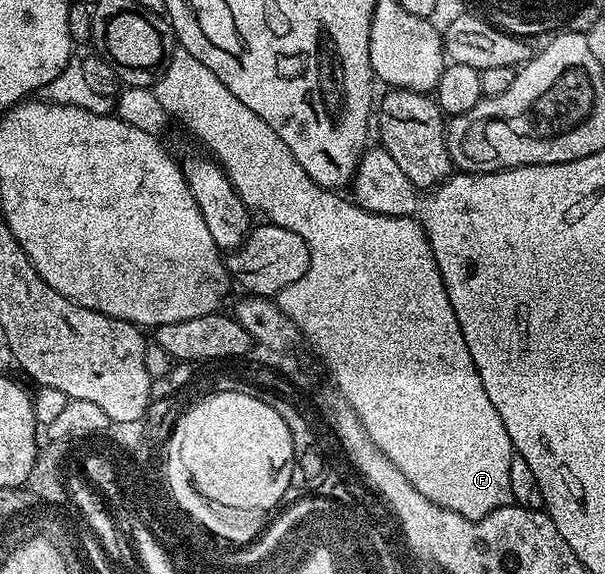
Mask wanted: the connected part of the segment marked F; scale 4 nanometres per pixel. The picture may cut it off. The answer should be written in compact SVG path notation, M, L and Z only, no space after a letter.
M178 46L173 50L164 66L164 72L155 82L154 93L169 117L176 119L177 116L209 148L207 151L224 169L225 175L230 178L230 182L236 188L236 193L240 195L248 209L256 211L257 208L258 211L265 212L268 215L265 217L271 223L294 230L294 234L302 234L302 238L308 243L310 270L306 270L306 274L302 274L302 278L298 278L298 282L290 282L290 286L286 286L276 293L274 297L276 305L293 325L297 324L300 327L301 334L309 340L307 343L311 348L322 353L320 359L327 358L328 364L332 365L333 372L338 375L344 393L347 393L352 404L359 409L360 416L363 416L368 432L375 437L376 443L384 448L385 453L393 455L393 460L400 466L402 475L405 476L410 488L416 491L415 495L429 499L440 508L454 510L467 520L475 521L494 510L505 508L507 504L513 503L510 490L510 458L514 454L514 449L510 442L510 434L506 434L506 426L502 426L502 418L498 414L498 410L494 410L494 402L490 402L490 394L486 394L486 386L482 386L482 378L474 366L474 358L470 358L466 338L462 338L462 326L458 326L458 314L454 314L454 306L450 306L450 298L446 294L446 286L442 282L438 262L434 258L434 250L430 246L428 235L424 233L424 227L421 226L419 220L411 216L382 216L375 212L368 212L351 199L343 200L340 197L343 195L320 188L310 178L310 174L306 174L306 170L302 170L298 158L294 158L294 154L288 149L286 142L282 142L282 138L278 138L278 134L274 134L274 130L270 130L270 126L266 126L266 122L262 122L262 118L258 118L258 114L254 114L254 110L242 106L242 102L238 102L238 98L234 98L234 94L230 94L230 90L226 90L226 86L222 86L222 82L218 82L218 74L214 74L214 70L210 70L210 66L202 66L202 62L198 62L198 58L194 58L194 54L190 54L185 48Z

